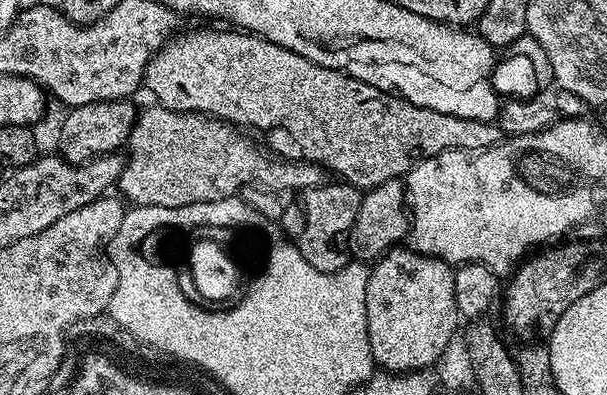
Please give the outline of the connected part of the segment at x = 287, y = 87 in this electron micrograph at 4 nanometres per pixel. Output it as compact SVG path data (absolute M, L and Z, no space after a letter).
M221 26L213 27L217 28L201 28L195 32L187 32L183 36L181 36L182 34L176 35L174 38L167 40L165 45L153 55L145 71L143 84L146 89L149 87L150 94L157 99L154 101L160 107L169 108L173 112L199 112L203 116L216 116L217 119L225 120L228 124L235 124L242 130L258 128L259 131L265 132L266 141L264 140L264 143L275 156L282 160L306 160L312 164L320 164L326 173L333 175L334 172L337 175L334 177L340 178L344 183L353 185L358 190L368 190L388 180L396 180L404 177L406 172L410 172L413 169L417 161L438 156L441 152L448 152L450 150L484 150L500 145L503 139L503 133L497 127L496 123L469 121L467 118L436 113L435 110L421 109L419 106L415 106L411 102L401 99L396 94L379 90L367 82L359 82L355 78L348 76L345 72L337 72L333 68L319 66L315 62L311 62L307 58L303 58L299 54L295 54L275 42L264 40L261 36L254 36L244 30L226 30Z

